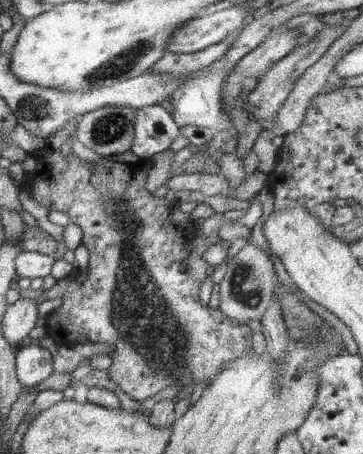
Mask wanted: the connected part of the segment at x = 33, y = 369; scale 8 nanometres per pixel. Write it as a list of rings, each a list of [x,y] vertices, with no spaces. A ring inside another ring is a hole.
[[[27,341],[16,348],[16,375],[24,387],[35,387],[53,370],[53,358],[37,341]]]

